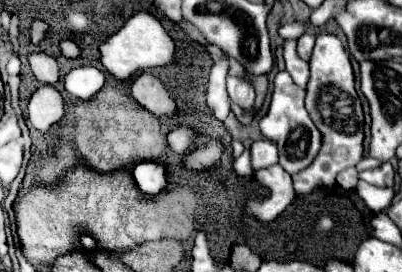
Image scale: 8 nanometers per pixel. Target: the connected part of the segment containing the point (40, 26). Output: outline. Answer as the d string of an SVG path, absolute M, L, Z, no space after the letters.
M41 19L31 21L31 29L29 29L29 33L31 33L31 43L33 43L33 45L41 43L47 31L49 31L49 25L47 25L45 21L41 21Z

